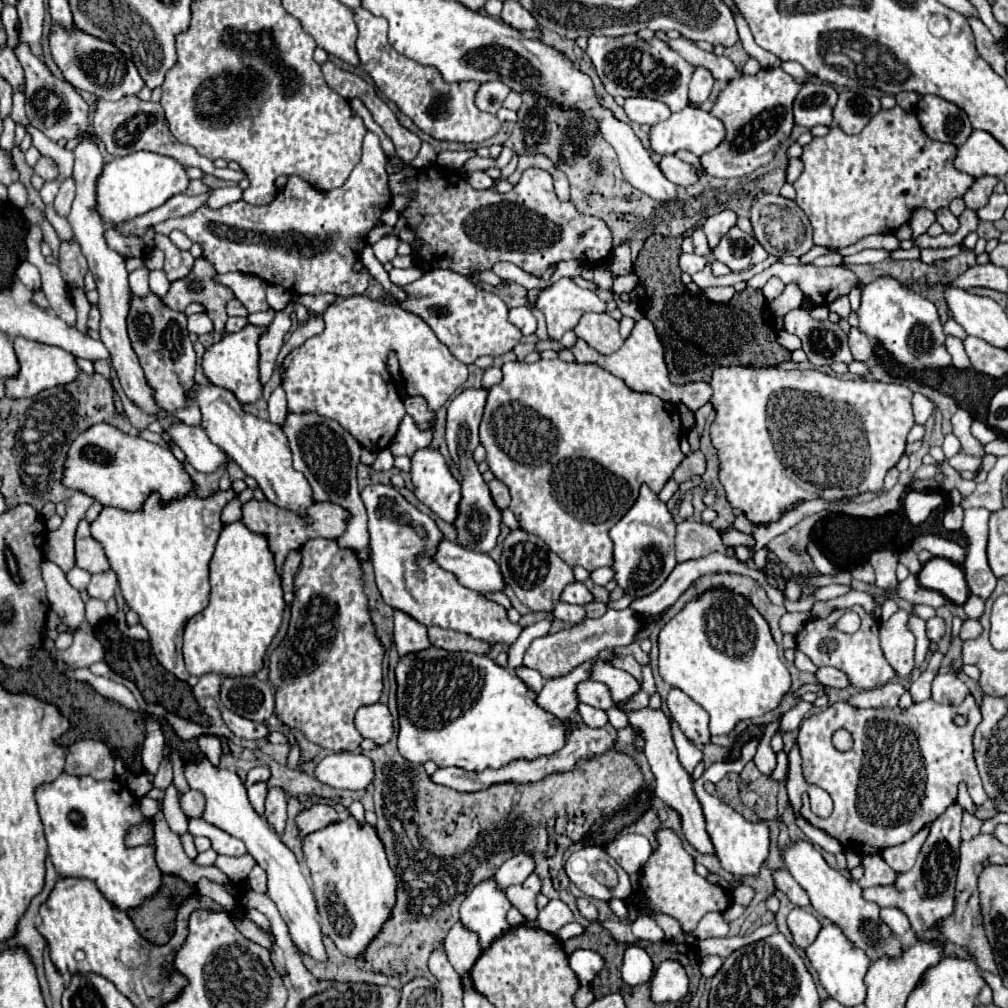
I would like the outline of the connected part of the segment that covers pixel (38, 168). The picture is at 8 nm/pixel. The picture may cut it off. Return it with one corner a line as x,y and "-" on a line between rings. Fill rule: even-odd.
41,157
39,163
35,165
35,173
39,177
43,177
45,181
53,181
59,177
59,169
57,169
57,163
51,159
51,157

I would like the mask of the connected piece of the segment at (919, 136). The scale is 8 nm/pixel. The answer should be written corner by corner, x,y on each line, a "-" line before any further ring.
901,107
879,111
859,135
845,135
837,125
831,125
829,135
813,137
813,141
803,147
801,161
805,169
793,183
797,189
795,203
805,211
813,225
815,245
843,249
867,235
897,231
909,221
913,209
925,207
937,211
949,207
955,197
963,197
975,179
955,169
955,153
957,149
953,145
929,139
921,131
917,117

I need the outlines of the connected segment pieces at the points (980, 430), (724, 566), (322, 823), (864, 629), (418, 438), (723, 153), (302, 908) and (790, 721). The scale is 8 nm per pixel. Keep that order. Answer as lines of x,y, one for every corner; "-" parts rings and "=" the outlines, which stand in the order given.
975,421
973,423
973,427
971,427
971,435
981,443
981,445
987,445
989,441
993,441
997,435
995,435
995,431
989,427
989,425
985,425
983,421
=
709,553
709,555
699,557
699,559
691,559
691,561
685,561
685,563
677,563
677,567
671,571
671,575
667,577
667,581
665,581
657,591
653,591
653,593
649,593
649,595
637,599
637,601
631,605
631,607
647,621
645,627
637,633
637,639
643,639
643,637
647,637
647,635
651,633
651,629
653,629
653,625
655,625
655,621
657,621
657,615
665,613
665,611
691,587
693,581
697,581
701,575
707,575
707,573
713,573
713,571
733,571
733,573
741,573
741,575
751,575
751,577
769,593
769,599
771,599
775,605
783,605
783,595
781,595
777,589
773,589
761,573
757,573
757,571
753,571
753,569
749,569
749,567
745,567
745,565
739,563
737,559
729,559
729,557
721,555
721,553
=
311,805
311,809
301,811
295,821
301,829
301,837
305,837
313,831
329,827
329,823
339,823
339,815
335,809
331,809
327,805
=
855,605
853,611
861,617
861,629
855,635
843,635
839,631
831,631
831,623
843,615
843,609
837,609
829,615
829,619
813,619
805,625
805,629
797,635
797,649
805,653
817,667
821,665
831,665
837,667
839,671
845,671
849,683
857,689
875,689
877,685
885,685
897,677
895,669
887,663
881,647
879,647
879,623
873,619
861,605
=
407,415
401,425
399,425
399,433
395,437
395,441
389,445
389,451
397,457
397,455
413,455
417,449
423,449
431,443
433,439
433,429
431,431
421,431
417,429
415,421
=
781,67
761,69
757,75
741,75
739,79
731,79
729,85
717,95
715,105
709,111
713,117
721,119
727,135
713,151
701,155
703,173
717,179
731,179
749,175
767,165
775,157
781,143
791,135
791,107
799,89
801,85
795,83
793,77
=
203,759
199,763
189,761
185,765
185,779
187,779
191,789
201,791
207,799
203,819
209,821
211,825
219,827
221,831
241,839
245,843
247,851
257,861
257,865
261,869
265,869
265,873
267,873
267,897
277,905
283,921
289,925
295,947
301,953
313,957
315,961
325,963
327,951
325,951
325,945
323,945
321,925
317,921
317,903
315,903
315,897
313,897
313,891
311,891
311,883
301,873
301,867
299,867
293,851
289,847
285,847
283,841
271,831
267,821
261,815
255,813
255,809
251,807
251,803
247,799
247,789
243,785
243,781
227,769
213,767
209,763
209,759
=
801,701
797,707
793,707
789,713
783,715
783,719
781,719
781,727
783,727
785,731
793,731
793,729
797,729
799,723
803,721
803,717
805,717
811,709
813,709
811,703

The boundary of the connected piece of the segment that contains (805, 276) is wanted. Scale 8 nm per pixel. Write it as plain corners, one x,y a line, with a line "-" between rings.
775,263
747,281
749,287
761,289
767,283
767,275
779,277
785,285
795,283
803,297
807,297
815,307
829,305
841,295
849,295
853,287
859,287
859,277
847,267
817,267
817,265
783,265

